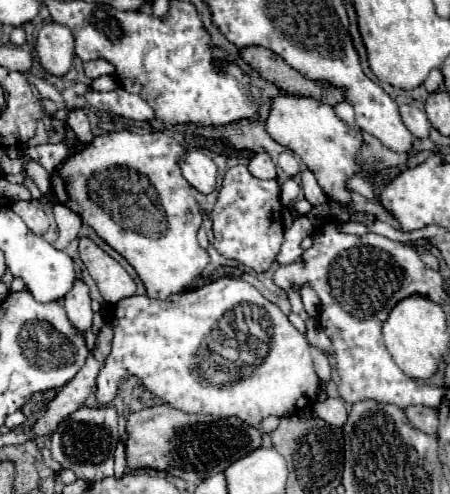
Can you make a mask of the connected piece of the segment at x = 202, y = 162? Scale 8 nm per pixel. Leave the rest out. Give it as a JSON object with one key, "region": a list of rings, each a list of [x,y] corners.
{"region":[[[186,151],[186,155],[180,159],[180,169],[196,191],[208,195],[216,189],[216,165],[202,151]]]}

